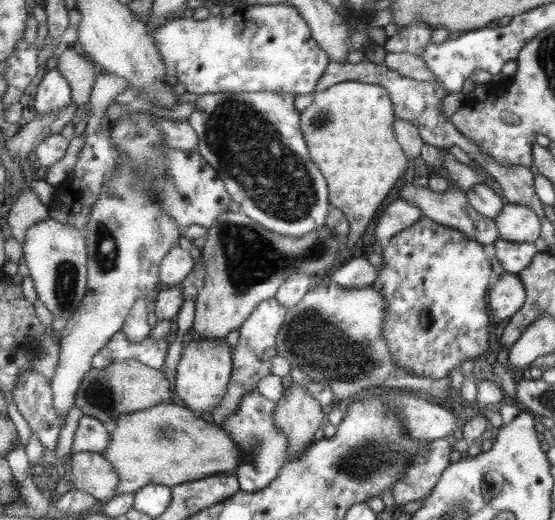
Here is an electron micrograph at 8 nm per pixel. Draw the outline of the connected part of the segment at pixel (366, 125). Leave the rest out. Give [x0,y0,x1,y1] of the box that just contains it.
[299,81,408,248]

